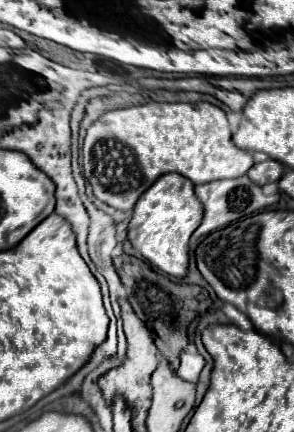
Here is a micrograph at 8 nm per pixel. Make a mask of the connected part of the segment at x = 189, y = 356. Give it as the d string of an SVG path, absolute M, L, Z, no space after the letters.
M186 349L186 351L182 351L182 355L180 355L180 367L178 367L176 373L178 373L182 379L188 379L190 383L196 383L202 367L204 367L202 355L200 355L198 351L188 351L188 349Z

